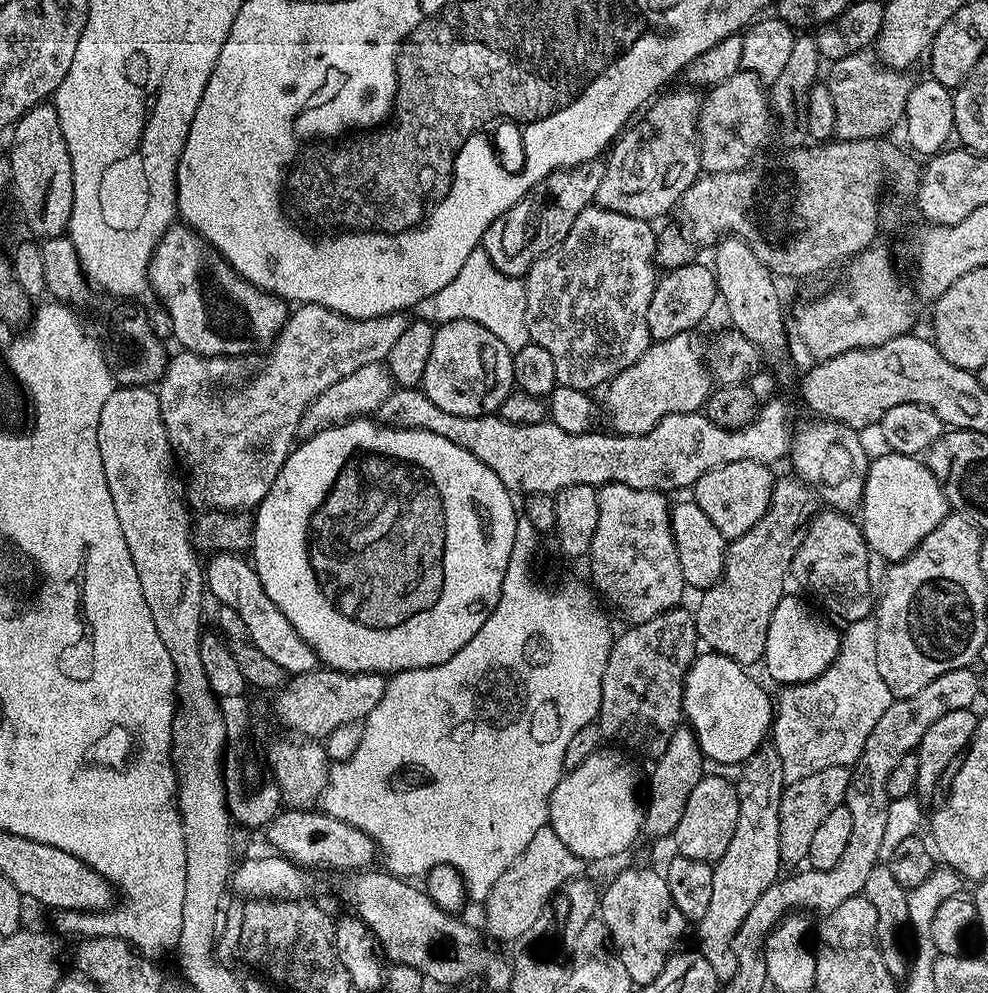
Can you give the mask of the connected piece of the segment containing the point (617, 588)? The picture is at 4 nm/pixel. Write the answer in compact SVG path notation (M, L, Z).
M601 484L598 488L598 526L594 529L594 538L590 542L590 550L586 557L588 568L592 571L592 580L596 583L595 591L605 596L622 615L628 619L629 625L641 624L650 618L654 618L658 614L662 614L666 610L677 607L681 603L680 600L686 593L686 585L682 578L682 566L678 562L678 550L674 546L674 538L672 537L672 513L670 511L670 500L663 492L655 492L654 490L638 490L634 486L622 486L621 484Z

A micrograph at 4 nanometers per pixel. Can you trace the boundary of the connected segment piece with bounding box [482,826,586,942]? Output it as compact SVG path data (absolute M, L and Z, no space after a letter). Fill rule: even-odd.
M550 826L534 830L534 838L530 838L526 850L522 850L520 857L502 874L502 878L494 882L490 894L482 902L483 927L487 935L493 941L523 940L526 930L530 930L532 923L549 907L548 899L560 887L561 891L577 879L583 873L580 872L583 868L586 868L585 861L580 860L578 854L574 854L574 850L570 850L570 846L558 838L558 834L554 834Z

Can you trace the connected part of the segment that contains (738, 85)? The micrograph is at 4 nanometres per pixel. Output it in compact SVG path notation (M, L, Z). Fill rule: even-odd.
M742 70L707 89L700 105L701 169L705 173L740 172L761 155L760 147L772 136L772 124L774 115L765 81L752 72Z

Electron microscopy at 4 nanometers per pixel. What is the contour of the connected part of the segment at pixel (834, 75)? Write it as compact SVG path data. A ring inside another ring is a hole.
M875 51L850 54L850 58L831 61L827 83L834 98L835 135L842 140L874 140L889 135L892 127L904 118L906 98L914 83L907 71L885 68Z

